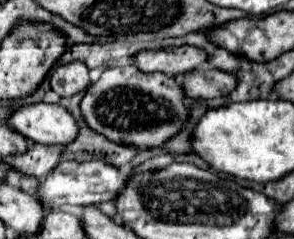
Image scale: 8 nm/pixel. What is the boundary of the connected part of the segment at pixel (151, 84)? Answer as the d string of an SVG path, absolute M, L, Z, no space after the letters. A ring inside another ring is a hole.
M127 65L103 71L99 81L87 89L81 101L81 113L93 131L115 143L157 149L185 127L191 111L185 105L185 91L175 77L143 73L135 65Z

